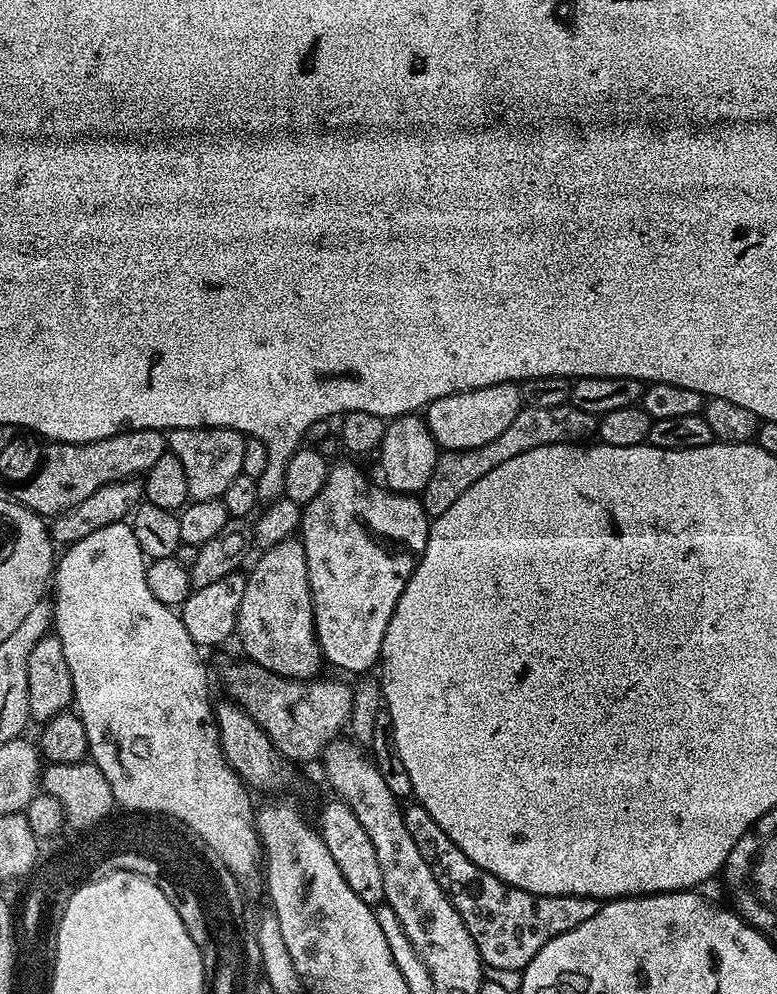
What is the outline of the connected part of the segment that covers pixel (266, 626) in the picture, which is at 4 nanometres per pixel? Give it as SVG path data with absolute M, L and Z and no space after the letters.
M299 538L282 540L272 548L260 552L256 565L246 576L246 594L242 594L242 606L238 606L238 622L235 635L240 636L244 647L244 656L253 660L258 666L270 670L289 680L310 680L321 675L320 643L316 641L316 627L312 621L312 595L310 578L306 570L306 550L304 541Z

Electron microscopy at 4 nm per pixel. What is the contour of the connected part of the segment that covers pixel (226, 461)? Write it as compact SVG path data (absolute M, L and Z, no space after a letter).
M174 428L167 433L166 448L173 452L186 470L186 486L192 500L219 500L226 486L242 475L243 432L229 428Z

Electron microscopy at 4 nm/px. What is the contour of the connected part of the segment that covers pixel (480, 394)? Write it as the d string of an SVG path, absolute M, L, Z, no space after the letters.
M515 383L482 386L469 392L455 392L446 398L438 398L426 409L430 434L441 449L449 452L465 452L486 442L494 442L510 422L520 413L522 401Z

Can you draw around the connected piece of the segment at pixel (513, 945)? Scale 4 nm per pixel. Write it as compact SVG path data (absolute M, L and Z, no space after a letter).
M412 802L404 808L406 830L410 830L410 838L422 850L422 858L426 858L426 866L438 878L438 886L446 894L448 901L458 910L462 922L466 922L466 930L470 930L470 938L474 938L474 946L478 946L481 961L487 967L521 971L550 942L550 938L558 938L558 934L566 934L566 930L574 930L574 926L582 926L600 909L601 901L589 896L539 896L526 890L518 890L482 870L482 866L474 866L454 842L430 818L430 814L422 805Z

